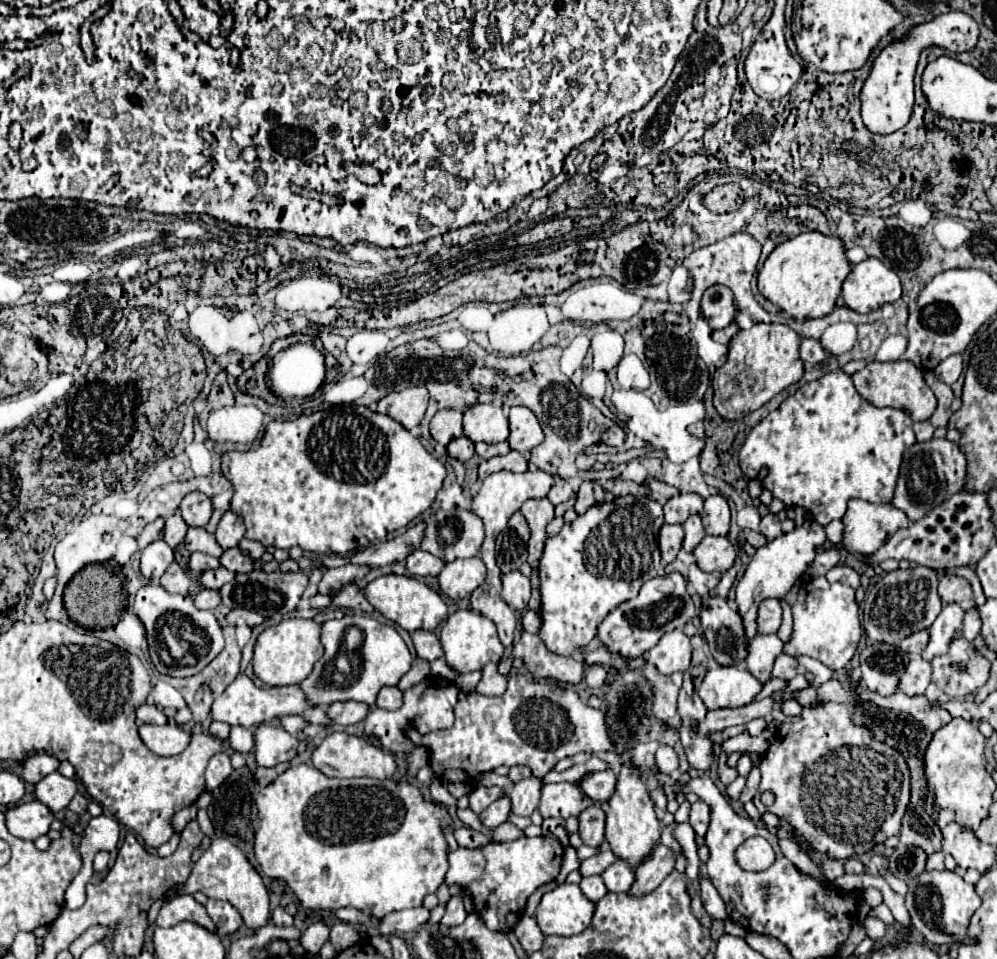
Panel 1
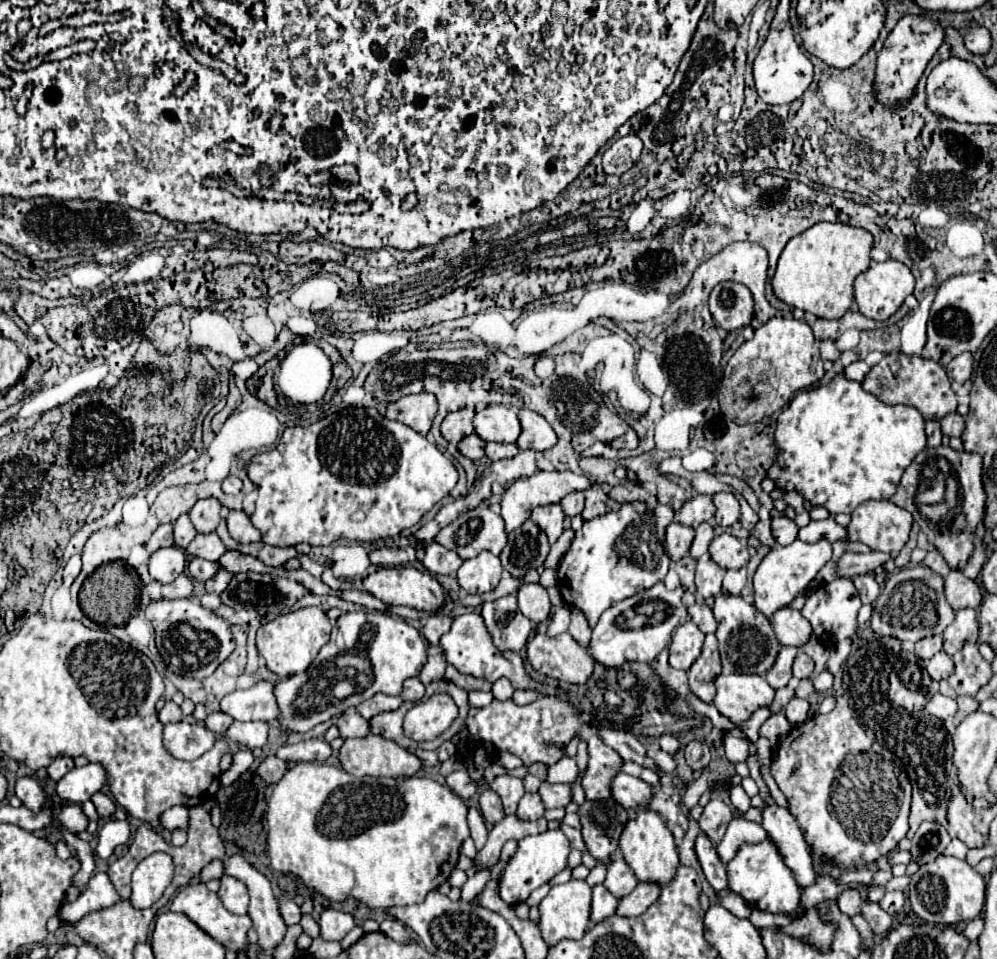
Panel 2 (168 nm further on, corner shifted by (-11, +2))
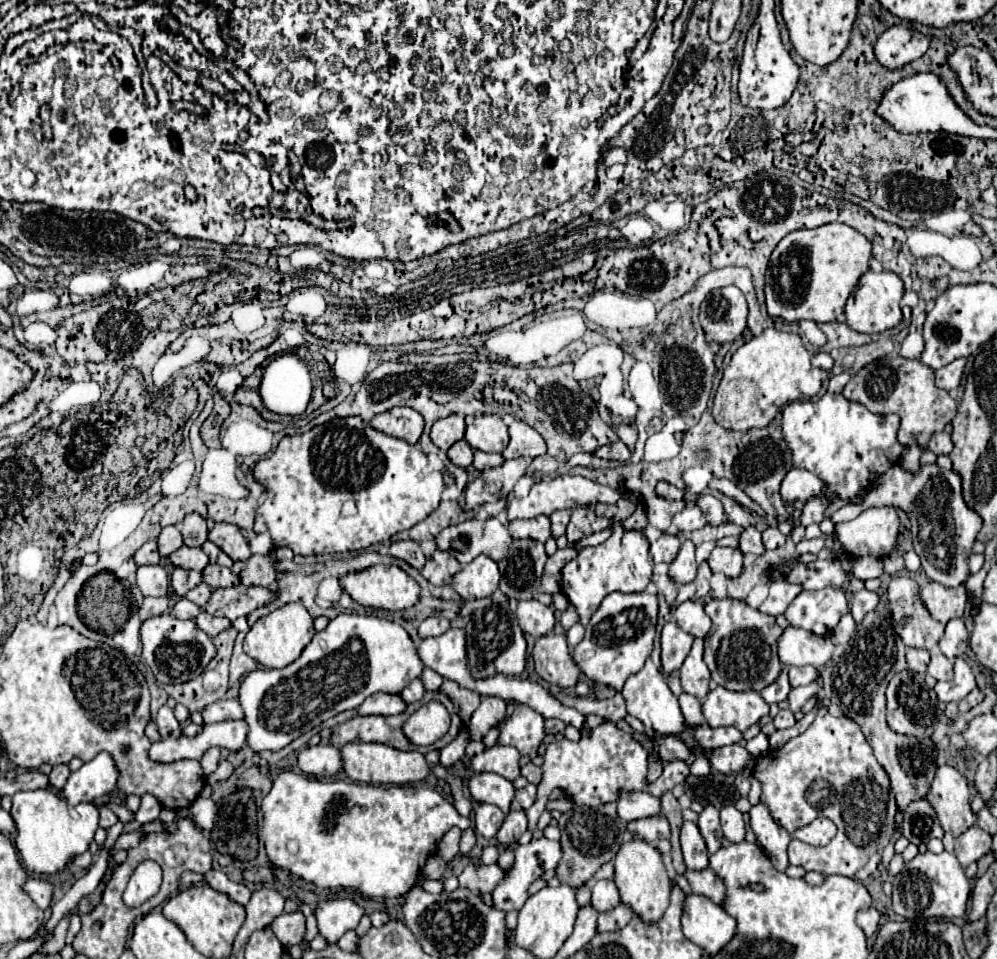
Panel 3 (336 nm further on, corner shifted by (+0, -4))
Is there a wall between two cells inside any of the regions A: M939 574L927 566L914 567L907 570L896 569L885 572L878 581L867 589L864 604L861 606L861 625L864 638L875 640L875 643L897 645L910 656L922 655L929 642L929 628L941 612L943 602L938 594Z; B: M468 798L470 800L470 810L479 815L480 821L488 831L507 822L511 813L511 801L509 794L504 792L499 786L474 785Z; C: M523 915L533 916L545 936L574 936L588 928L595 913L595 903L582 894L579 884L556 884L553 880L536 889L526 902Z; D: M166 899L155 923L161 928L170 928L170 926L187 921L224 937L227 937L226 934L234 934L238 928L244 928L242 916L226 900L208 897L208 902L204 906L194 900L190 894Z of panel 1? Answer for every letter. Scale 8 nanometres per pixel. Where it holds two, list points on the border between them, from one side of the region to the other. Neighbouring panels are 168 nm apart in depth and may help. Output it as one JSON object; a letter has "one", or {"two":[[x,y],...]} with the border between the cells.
{"A":{"two":[[928,629],[921,629],[907,635],[898,645]]},"B":{"two":[[504,793],[491,802],[478,814]]},"C":{"two":[[558,885],[541,897],[535,908],[535,916]]},"D":{"two":[[205,906],[207,915],[219,932]]}}

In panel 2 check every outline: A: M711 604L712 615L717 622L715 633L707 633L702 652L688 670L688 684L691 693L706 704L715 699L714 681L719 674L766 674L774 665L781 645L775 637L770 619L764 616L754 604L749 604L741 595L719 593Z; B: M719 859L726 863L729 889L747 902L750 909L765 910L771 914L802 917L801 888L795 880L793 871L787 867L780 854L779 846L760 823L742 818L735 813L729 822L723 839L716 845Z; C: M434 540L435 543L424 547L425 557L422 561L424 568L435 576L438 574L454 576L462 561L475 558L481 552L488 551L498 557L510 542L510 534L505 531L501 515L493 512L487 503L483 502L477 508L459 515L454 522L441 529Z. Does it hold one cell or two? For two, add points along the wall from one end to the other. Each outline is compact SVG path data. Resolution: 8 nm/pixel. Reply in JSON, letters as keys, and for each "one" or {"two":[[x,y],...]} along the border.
{"A":{"two":[[715,633],[721,669],[723,671]]},"B":{"two":[[767,838],[754,843],[743,843],[726,863]]},"C":{"two":[[435,543],[440,543],[452,549],[462,560]]}}

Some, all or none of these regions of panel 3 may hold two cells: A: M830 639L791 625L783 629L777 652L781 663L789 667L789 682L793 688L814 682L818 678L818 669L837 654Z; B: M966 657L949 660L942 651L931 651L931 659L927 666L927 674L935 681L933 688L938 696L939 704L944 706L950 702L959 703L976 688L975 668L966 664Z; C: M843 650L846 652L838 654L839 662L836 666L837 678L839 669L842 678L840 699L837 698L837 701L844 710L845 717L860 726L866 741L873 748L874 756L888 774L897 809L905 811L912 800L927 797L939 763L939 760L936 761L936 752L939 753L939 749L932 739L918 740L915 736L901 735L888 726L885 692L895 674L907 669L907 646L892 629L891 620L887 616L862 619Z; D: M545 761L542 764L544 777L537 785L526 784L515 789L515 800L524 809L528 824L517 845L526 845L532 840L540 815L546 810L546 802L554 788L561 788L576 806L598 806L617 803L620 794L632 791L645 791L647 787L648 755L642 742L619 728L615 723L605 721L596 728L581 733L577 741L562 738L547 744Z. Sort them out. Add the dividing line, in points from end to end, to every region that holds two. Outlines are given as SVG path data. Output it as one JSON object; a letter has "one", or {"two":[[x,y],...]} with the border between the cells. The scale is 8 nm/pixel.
{"A":{"two":[[789,667],[791,665],[810,664],[817,669]]},"B":{"two":[[953,661],[951,678],[949,680],[935,681]]},"C":"one","D":{"two":[[537,785],[535,799],[525,811]]}}

